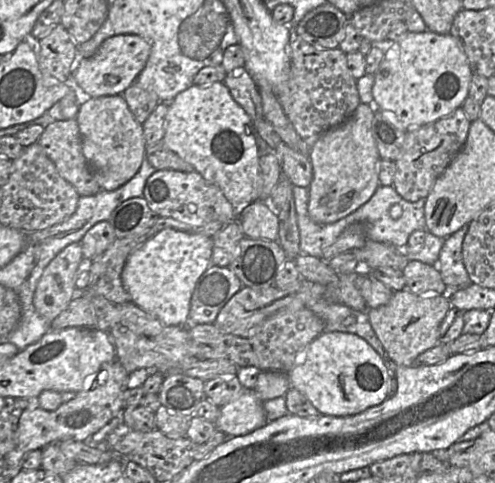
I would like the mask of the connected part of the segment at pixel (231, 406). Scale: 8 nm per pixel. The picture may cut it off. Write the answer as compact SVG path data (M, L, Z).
M242 389L242 393L222 406L214 422L217 431L228 437L247 435L268 422L263 401L253 389Z

